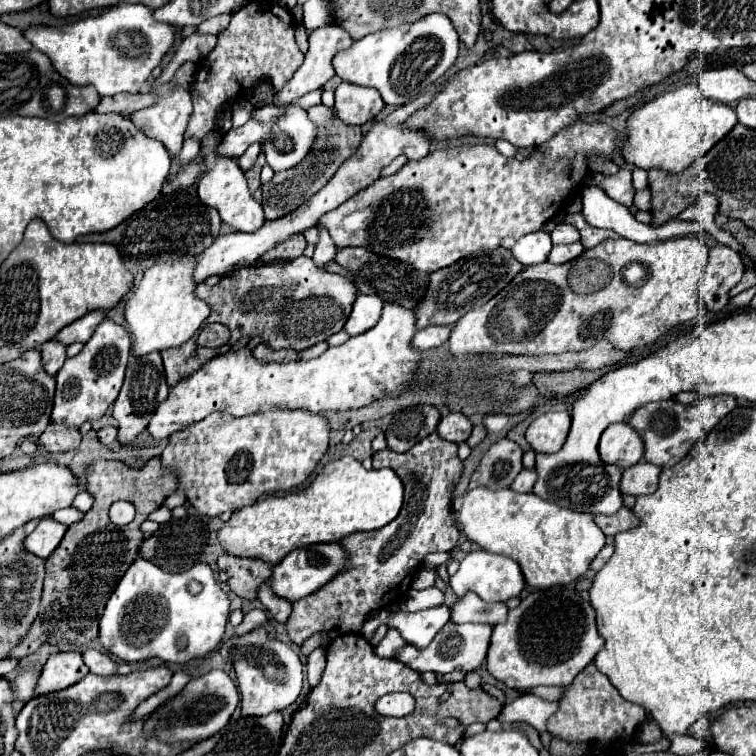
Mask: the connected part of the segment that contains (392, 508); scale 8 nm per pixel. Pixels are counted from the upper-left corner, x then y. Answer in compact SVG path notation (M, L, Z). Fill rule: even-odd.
M355 457L329 461L313 483L299 493L271 495L239 509L219 531L219 541L229 555L261 559L277 565L289 551L313 543L341 541L355 531L373 531L391 523L403 505L403 485L393 469L367 471Z

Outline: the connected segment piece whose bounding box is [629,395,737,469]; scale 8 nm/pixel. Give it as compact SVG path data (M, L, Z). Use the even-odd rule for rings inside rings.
M731 395L699 397L691 405L681 405L675 399L657 401L657 403L649 403L645 407L639 407L631 415L629 425L637 427L637 431L645 439L645 447L647 447L645 459L653 461L665 469L665 467L673 467L675 463L679 463L679 459L683 459L695 443L705 439L705 435L709 435L709 431L735 407L737 407L737 401Z

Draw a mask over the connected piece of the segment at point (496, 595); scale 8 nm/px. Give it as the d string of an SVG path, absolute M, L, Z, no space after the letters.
M477 549L477 551L467 553L461 559L457 573L449 577L449 585L457 597L463 597L465 593L473 591L483 601L507 601L511 597L519 597L519 593L525 587L525 581L523 581L521 567L513 559L509 559L505 555L495 555L495 553Z

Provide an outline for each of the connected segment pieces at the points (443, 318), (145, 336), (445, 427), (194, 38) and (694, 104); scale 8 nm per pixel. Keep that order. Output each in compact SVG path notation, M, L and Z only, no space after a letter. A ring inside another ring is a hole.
M497 247L493 251L473 253L465 259L459 259L451 267L431 273L427 281L427 291L415 309L417 329L425 329L429 325L455 323L461 315L465 315L465 311L473 311L485 305L491 297L495 297L521 269L521 263L517 263L505 247Z
M185 257L177 263L159 263L145 271L139 287L125 301L125 321L131 333L133 357L145 357L153 351L179 347L189 341L209 315L205 301L193 297L193 259Z
M447 413L445 417L441 417L437 433L439 433L439 437L443 437L447 441L463 443L463 441L467 441L471 429L473 429L473 425L471 425L469 417L465 417L463 413Z
M191 35L187 39L183 39L179 49L173 53L173 59L163 69L163 73L159 77L159 83L169 81L175 75L175 71L179 69L179 65L183 65L185 61L197 63L199 59L203 59L215 47L215 43L217 43L215 35Z
M695 83L679 85L631 113L623 157L627 163L641 169L657 167L667 169L669 173L679 173L697 157L713 149L725 135L729 135L729 131L735 129L737 123L737 113L729 105L707 99Z

